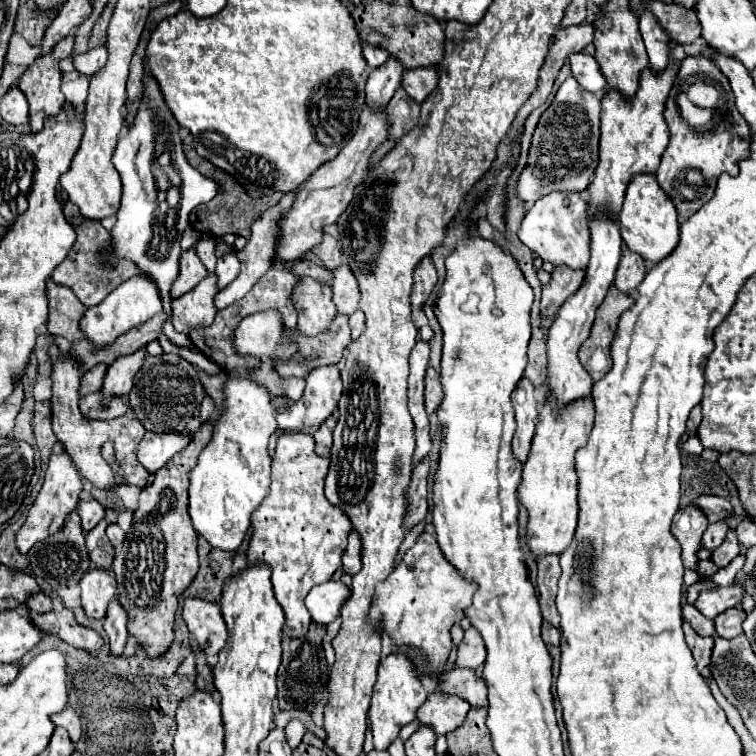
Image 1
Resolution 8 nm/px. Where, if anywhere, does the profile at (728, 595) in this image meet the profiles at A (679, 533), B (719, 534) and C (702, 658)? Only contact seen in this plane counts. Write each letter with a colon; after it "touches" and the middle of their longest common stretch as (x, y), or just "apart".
A: apart
B: apart
C: apart

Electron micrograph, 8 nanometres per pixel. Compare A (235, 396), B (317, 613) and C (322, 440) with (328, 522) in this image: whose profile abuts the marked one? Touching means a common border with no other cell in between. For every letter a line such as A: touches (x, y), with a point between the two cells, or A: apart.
A: touches (265, 494)
B: touches (307, 594)
C: touches (314, 446)

